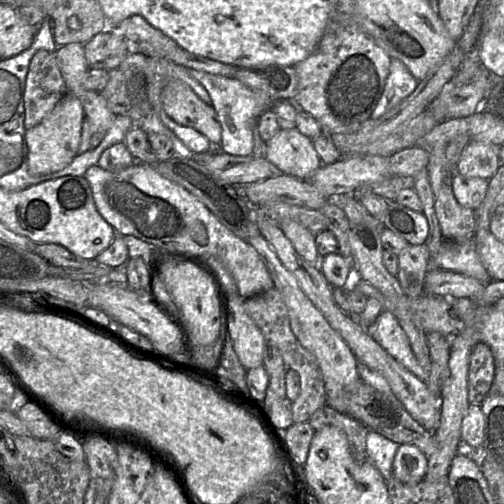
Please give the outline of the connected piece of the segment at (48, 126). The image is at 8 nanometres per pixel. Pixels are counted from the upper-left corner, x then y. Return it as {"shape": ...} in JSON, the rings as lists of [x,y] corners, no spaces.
{"shape":[[[68,91],[38,125],[26,130],[28,171],[31,176],[55,173],[73,161],[79,154],[84,118],[82,102],[74,93]]]}

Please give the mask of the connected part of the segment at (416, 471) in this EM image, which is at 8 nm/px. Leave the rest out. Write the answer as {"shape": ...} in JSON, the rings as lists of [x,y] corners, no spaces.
{"shape":[[[400,444],[392,462],[394,477],[404,484],[416,484],[426,474],[428,456],[414,444]]]}

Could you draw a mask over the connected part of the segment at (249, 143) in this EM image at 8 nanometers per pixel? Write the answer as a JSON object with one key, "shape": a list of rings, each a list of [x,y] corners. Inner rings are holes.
{"shape":[[[189,69],[189,74],[202,84],[209,93],[212,106],[215,109],[222,128],[220,147],[213,147],[207,152],[225,152],[235,156],[252,155],[254,148],[253,130],[259,117],[276,101],[261,97],[235,78],[210,74],[196,69]]]}

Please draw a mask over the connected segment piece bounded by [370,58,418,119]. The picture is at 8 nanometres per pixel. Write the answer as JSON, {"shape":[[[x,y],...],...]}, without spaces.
{"shape":[[[391,58],[384,90],[370,118],[379,119],[388,111],[400,105],[414,92],[417,84],[417,79],[404,63],[397,58]]]}

